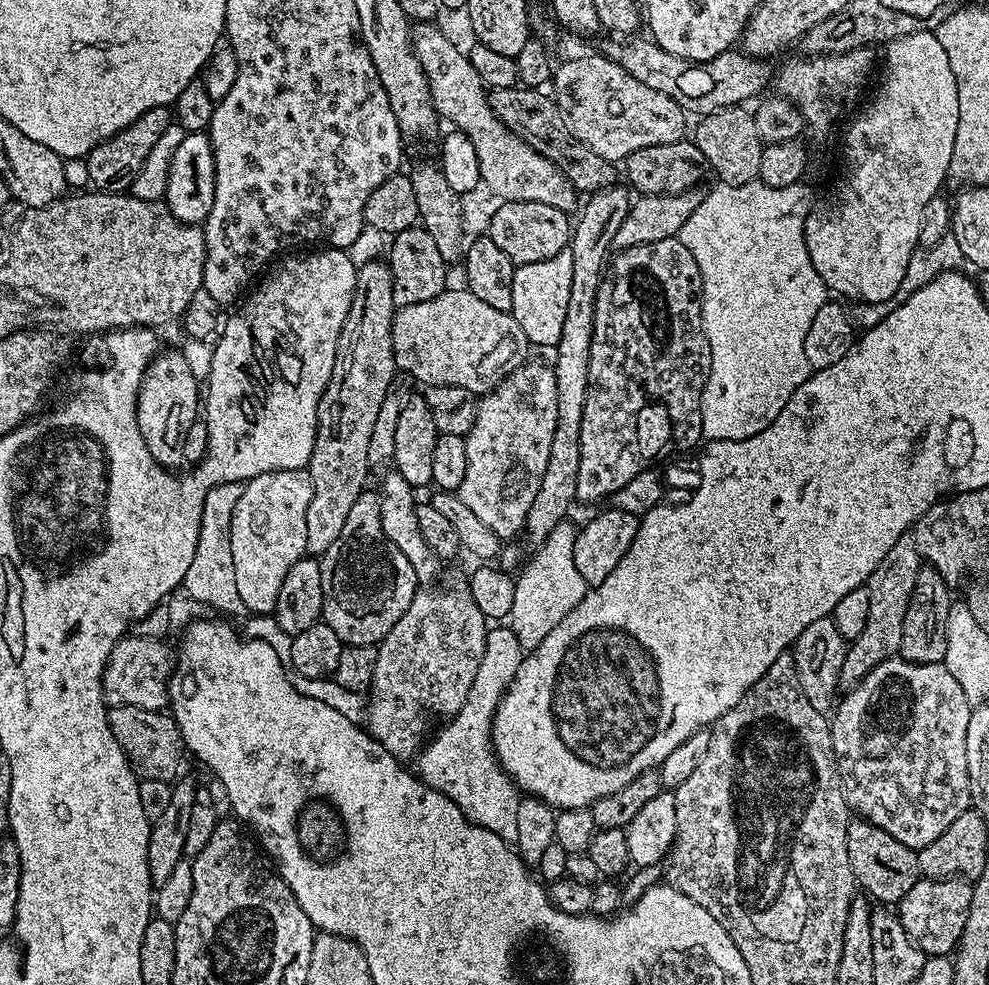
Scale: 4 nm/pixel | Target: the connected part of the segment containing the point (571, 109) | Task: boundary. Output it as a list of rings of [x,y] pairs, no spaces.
[[[576,56],[568,60],[564,65],[557,67],[554,72],[554,100],[564,119],[568,121],[568,127],[577,140],[581,140],[594,154],[613,162],[627,160],[634,150],[642,150],[642,146],[662,146],[666,142],[678,142],[685,139],[684,119],[686,113],[674,98],[662,94],[662,90],[653,90],[646,86],[646,82],[638,82],[634,74],[630,74],[618,62],[614,62],[608,56]]]

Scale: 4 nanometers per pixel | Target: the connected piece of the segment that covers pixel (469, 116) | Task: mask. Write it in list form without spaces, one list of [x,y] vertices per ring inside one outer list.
[[[432,22],[417,23],[412,28],[412,49],[426,74],[437,117],[444,119],[445,116],[455,131],[465,132],[470,142],[474,142],[483,187],[500,196],[496,198],[501,201],[546,202],[546,206],[571,213],[577,207],[578,199],[571,182],[564,177],[562,170],[558,170],[558,166],[554,166],[554,162],[538,154],[534,146],[527,144],[498,119],[492,108],[489,89],[484,87],[482,78],[478,78],[474,66],[470,66],[465,49],[460,49],[436,26]]]

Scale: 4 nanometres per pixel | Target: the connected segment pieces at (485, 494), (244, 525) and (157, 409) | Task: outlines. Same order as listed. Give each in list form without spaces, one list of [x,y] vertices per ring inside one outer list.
[[[525,362],[520,368],[504,379],[493,392],[483,393],[476,406],[474,426],[464,437],[466,442],[466,478],[462,478],[462,486],[458,495],[471,512],[484,525],[490,526],[501,541],[513,539],[526,522],[526,514],[530,514],[530,506],[538,494],[538,486],[542,486],[542,474],[546,474],[546,462],[550,459],[550,442],[554,442],[554,426],[558,422],[558,386],[554,378],[552,364],[532,364]]]
[[[305,469],[274,470],[258,474],[247,481],[242,490],[242,498],[234,506],[234,518],[230,518],[230,554],[234,558],[234,582],[238,585],[238,596],[249,613],[266,616],[275,613],[278,590],[294,562],[305,559],[306,510],[312,497],[312,479]]]
[[[164,350],[157,354],[147,365],[136,399],[136,425],[154,462],[169,470],[179,469],[185,463],[183,442],[190,426],[198,420],[201,408],[202,388],[194,374],[190,374],[190,362],[186,362],[183,351]]]

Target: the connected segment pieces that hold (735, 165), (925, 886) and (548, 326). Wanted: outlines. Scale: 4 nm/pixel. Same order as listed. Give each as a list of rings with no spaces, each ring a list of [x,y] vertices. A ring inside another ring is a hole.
[[[747,107],[720,108],[703,117],[696,128],[694,143],[702,150],[705,165],[716,171],[715,179],[721,184],[742,186],[751,184],[760,175],[762,150],[765,143],[760,139],[755,115]]]
[[[921,878],[910,889],[910,894],[902,898],[898,905],[898,915],[906,934],[924,951],[925,957],[948,956],[955,953],[966,918],[970,914],[972,884],[963,878],[951,880],[930,880]]]
[[[565,250],[554,254],[554,258],[546,258],[542,262],[530,262],[529,264],[522,264],[516,268],[516,273],[514,274],[514,302],[512,303],[512,317],[518,322],[518,326],[522,326],[522,334],[526,334],[529,345],[536,346],[536,344],[541,344],[542,347],[551,349],[558,342],[558,338],[562,338],[562,326],[566,322],[566,306],[570,303],[570,285],[572,284],[574,275],[574,258],[572,257],[571,251]]]

